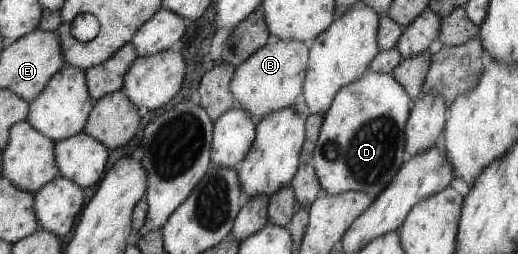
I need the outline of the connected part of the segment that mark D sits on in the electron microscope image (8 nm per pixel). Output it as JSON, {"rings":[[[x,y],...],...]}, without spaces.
{"rings":[[[369,70],[362,79],[342,88],[334,99],[333,106],[323,118],[323,126],[312,162],[324,193],[339,195],[350,191],[362,191],[374,197],[382,194],[406,164],[405,128],[415,103],[410,93],[393,74]]]}

